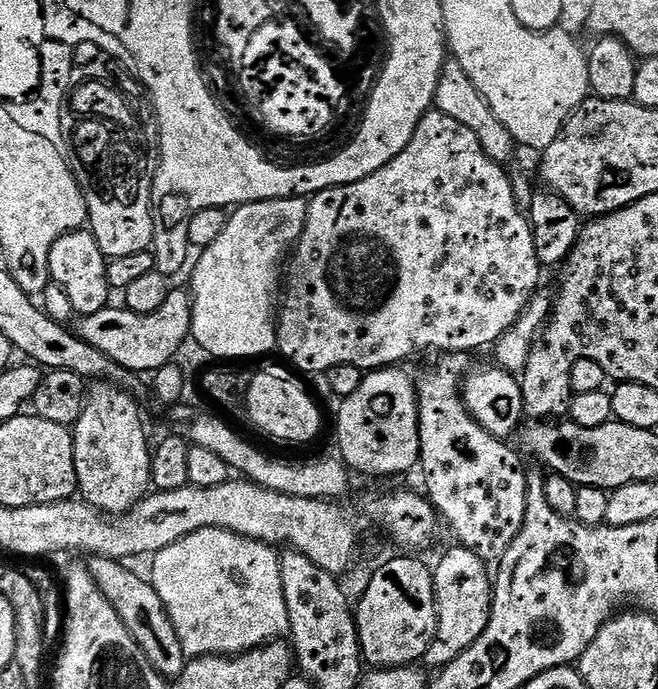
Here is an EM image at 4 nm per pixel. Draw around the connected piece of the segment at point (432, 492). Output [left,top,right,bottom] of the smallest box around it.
[415,370,528,564]

